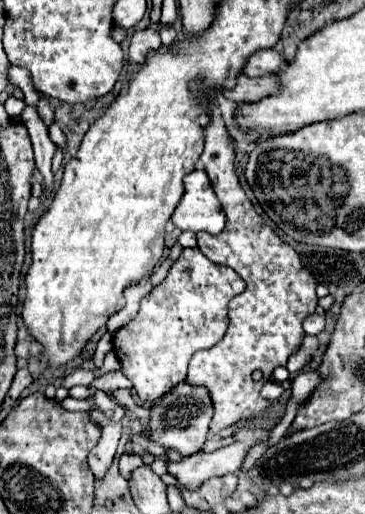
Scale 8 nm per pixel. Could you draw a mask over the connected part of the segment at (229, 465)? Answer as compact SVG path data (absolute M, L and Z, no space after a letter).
M239 427L239 429L235 429L235 437L237 437L237 443L221 447L221 449L217 449L213 453L197 453L197 455L181 459L179 463L167 461L167 471L169 471L169 475L173 475L177 479L177 487L179 489L191 489L191 491L195 491L195 489L199 489L203 483L207 483L213 477L223 477L227 473L239 473L239 467L243 463L243 457L247 455L247 451L253 445L257 445L257 443L265 443L269 439L269 431Z

